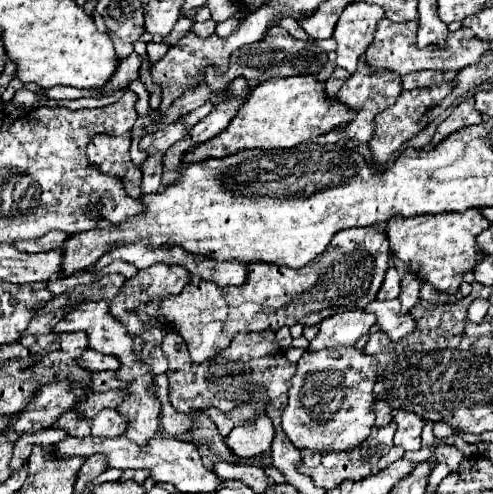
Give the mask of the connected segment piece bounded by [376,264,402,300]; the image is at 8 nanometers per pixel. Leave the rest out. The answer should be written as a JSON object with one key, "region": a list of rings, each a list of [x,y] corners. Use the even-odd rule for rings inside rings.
{"region":[[[390,264],[390,268],[388,268],[388,272],[386,272],[386,280],[384,280],[384,284],[382,284],[382,290],[378,292],[378,300],[388,300],[388,298],[398,298],[398,294],[400,294],[400,274],[398,274],[398,270],[394,268],[394,264]]]}

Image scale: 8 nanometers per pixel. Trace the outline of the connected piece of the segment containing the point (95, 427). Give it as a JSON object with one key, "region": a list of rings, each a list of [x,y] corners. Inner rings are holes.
{"region":[[[104,408],[92,418],[92,436],[114,438],[126,432],[126,416],[114,408]]]}

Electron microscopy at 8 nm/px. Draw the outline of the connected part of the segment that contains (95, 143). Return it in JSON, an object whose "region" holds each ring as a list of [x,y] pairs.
{"region":[[[94,136],[88,146],[88,160],[108,176],[120,178],[128,196],[140,198],[142,170],[130,160],[128,136]]]}

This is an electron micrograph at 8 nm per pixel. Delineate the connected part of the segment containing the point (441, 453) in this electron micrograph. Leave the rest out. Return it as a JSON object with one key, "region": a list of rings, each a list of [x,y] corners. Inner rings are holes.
{"region":[[[438,444],[434,450],[434,456],[438,458],[438,462],[446,462],[452,472],[458,470],[460,460],[464,458],[464,454],[456,446],[450,446],[450,444]]]}

